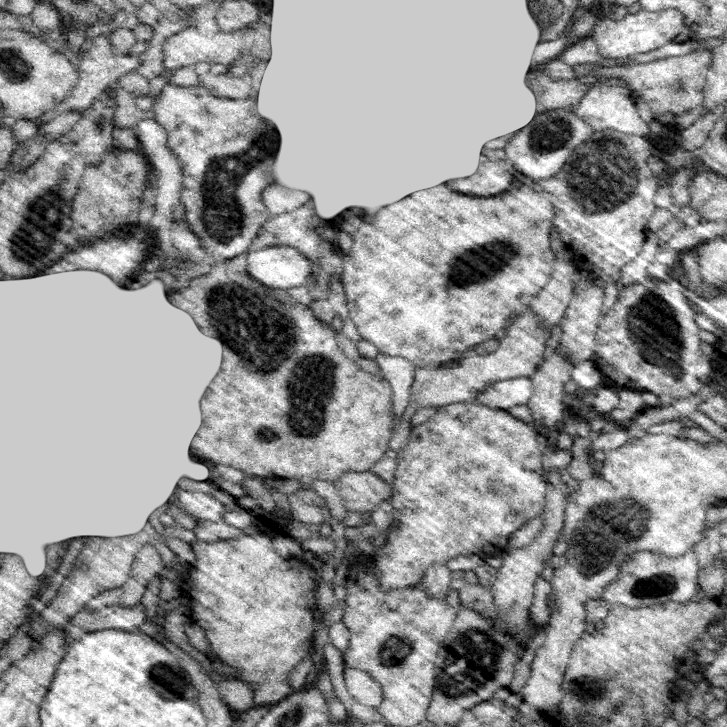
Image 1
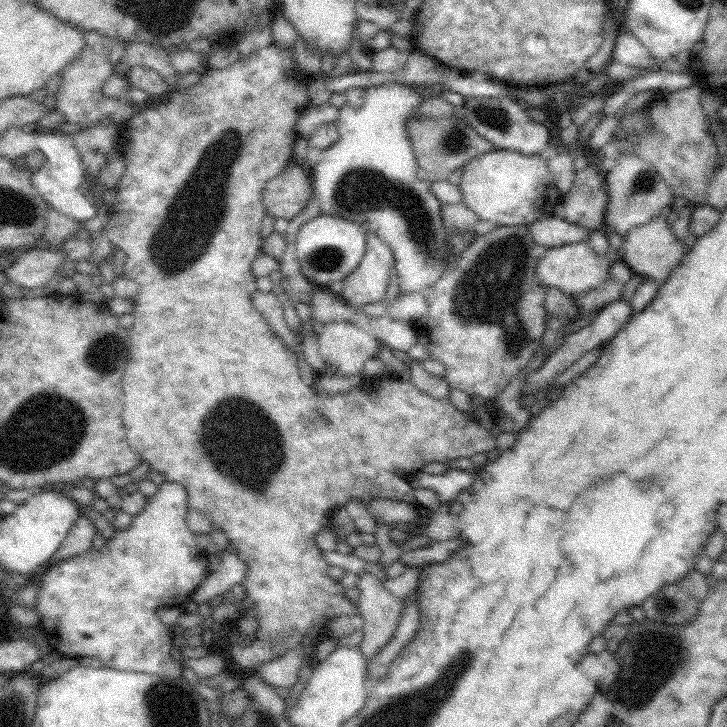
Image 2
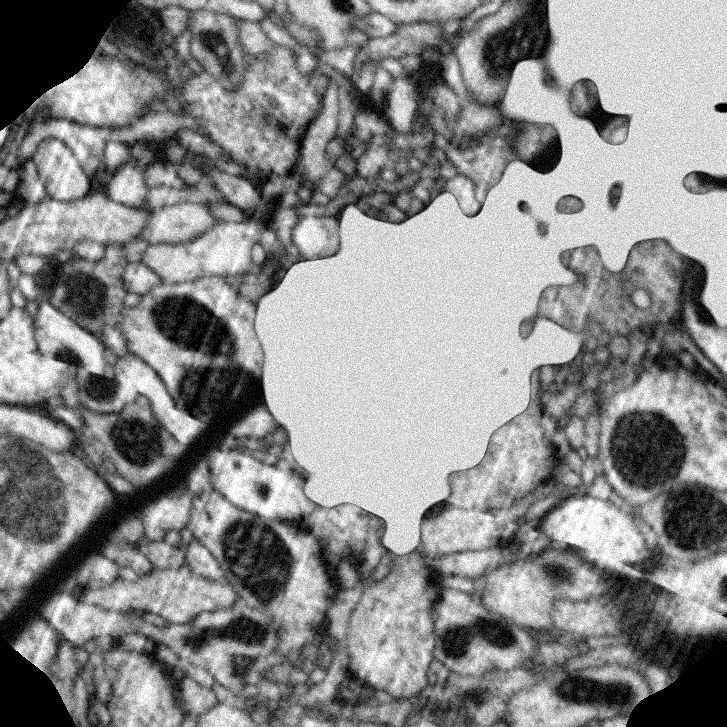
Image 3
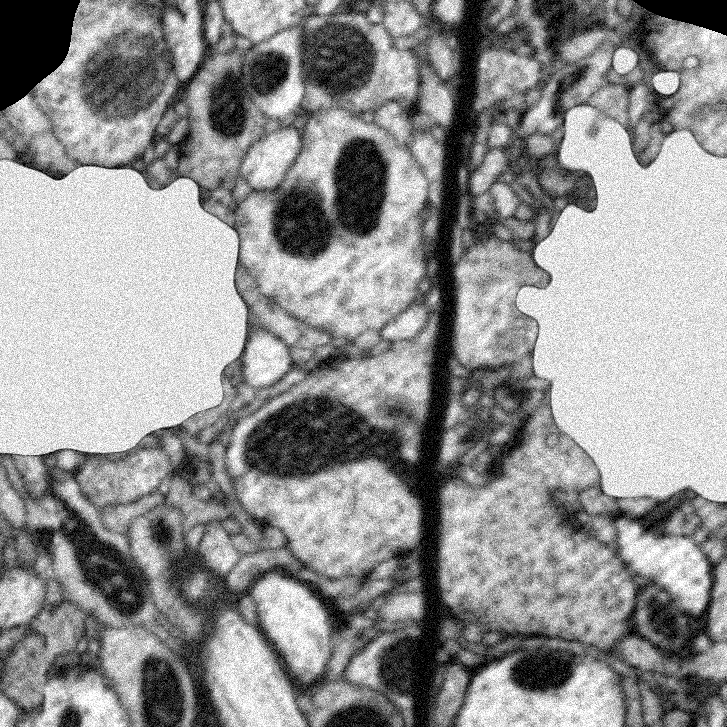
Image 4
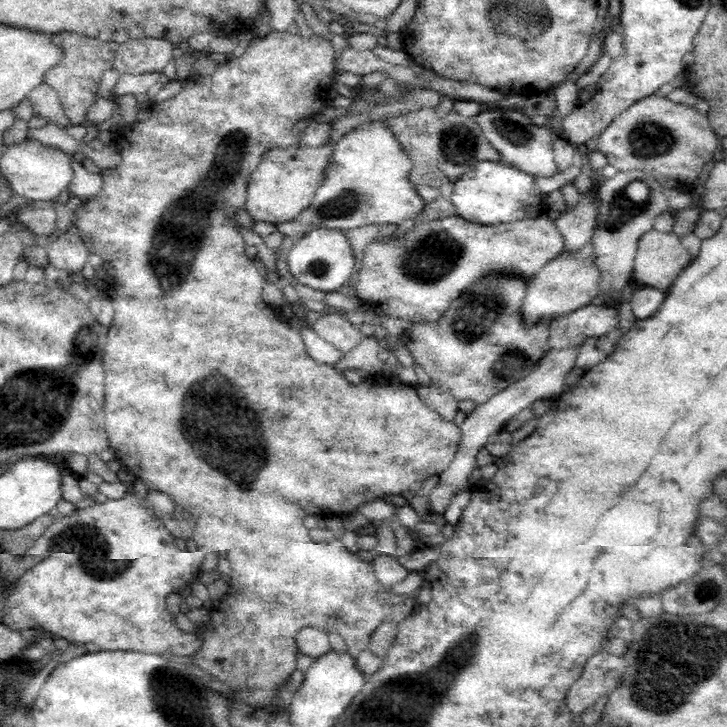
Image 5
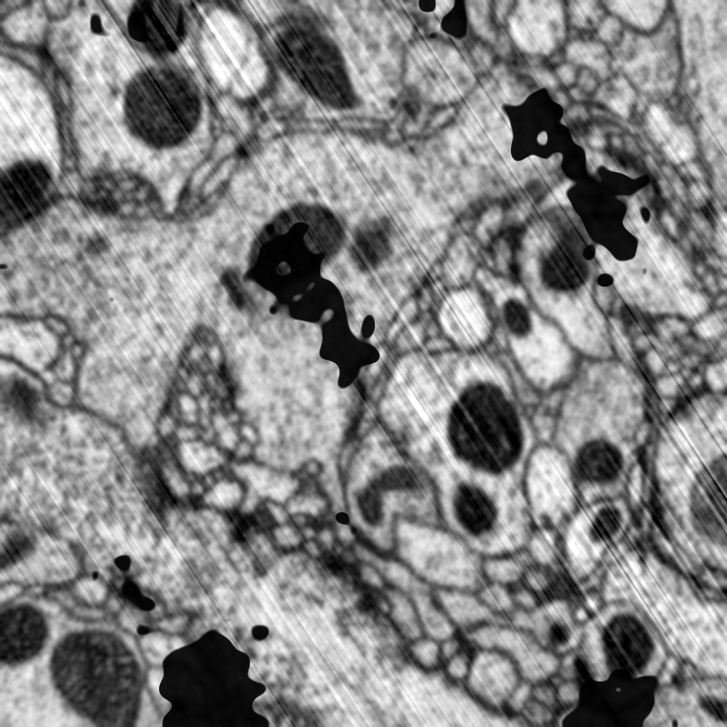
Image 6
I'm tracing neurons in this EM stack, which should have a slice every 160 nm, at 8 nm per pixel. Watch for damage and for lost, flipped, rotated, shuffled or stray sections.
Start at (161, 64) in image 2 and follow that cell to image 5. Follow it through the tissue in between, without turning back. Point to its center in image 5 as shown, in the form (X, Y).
(148, 55)

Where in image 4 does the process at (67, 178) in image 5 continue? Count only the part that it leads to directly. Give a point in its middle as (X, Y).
(19, 597)

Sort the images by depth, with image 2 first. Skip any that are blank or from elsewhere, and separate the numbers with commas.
2, 5, 6, 3, 4, 1

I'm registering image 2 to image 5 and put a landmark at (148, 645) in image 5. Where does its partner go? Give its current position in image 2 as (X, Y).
(146, 657)

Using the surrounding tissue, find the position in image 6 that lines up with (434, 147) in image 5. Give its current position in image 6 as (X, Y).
(587, 430)

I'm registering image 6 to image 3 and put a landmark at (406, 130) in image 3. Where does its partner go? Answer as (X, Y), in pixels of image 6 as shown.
(187, 536)

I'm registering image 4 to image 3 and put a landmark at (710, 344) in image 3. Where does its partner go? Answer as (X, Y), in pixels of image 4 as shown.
(489, 689)

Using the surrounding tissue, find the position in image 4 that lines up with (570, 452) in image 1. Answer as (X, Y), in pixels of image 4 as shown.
(518, 204)

